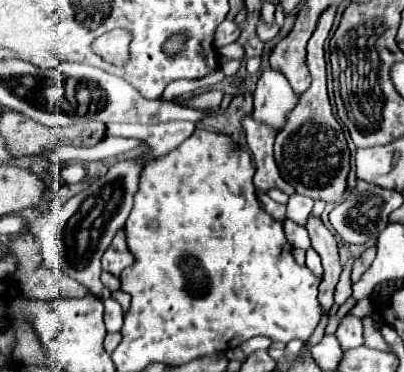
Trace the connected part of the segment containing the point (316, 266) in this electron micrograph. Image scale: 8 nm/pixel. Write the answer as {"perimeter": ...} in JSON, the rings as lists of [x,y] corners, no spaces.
{"perimeter":[[[310,248],[310,250],[306,250],[306,266],[310,268],[310,270],[314,270],[314,274],[316,276],[320,276],[322,274],[322,264],[320,264],[320,256]]]}

